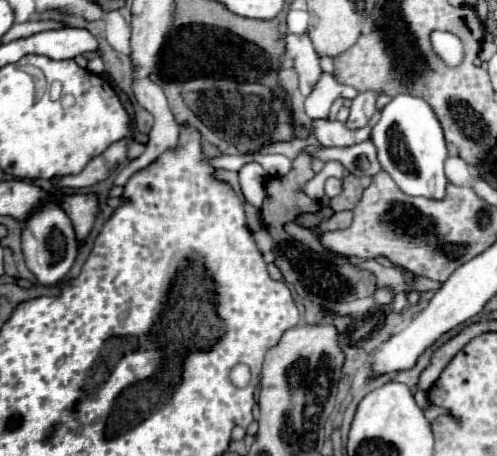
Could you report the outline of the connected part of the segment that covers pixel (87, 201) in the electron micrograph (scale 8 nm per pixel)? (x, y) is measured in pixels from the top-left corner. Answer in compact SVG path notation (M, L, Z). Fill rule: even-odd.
M77 194L77 196L65 196L61 202L61 208L69 214L77 238L83 240L95 222L95 214L97 214L97 198L93 194Z

